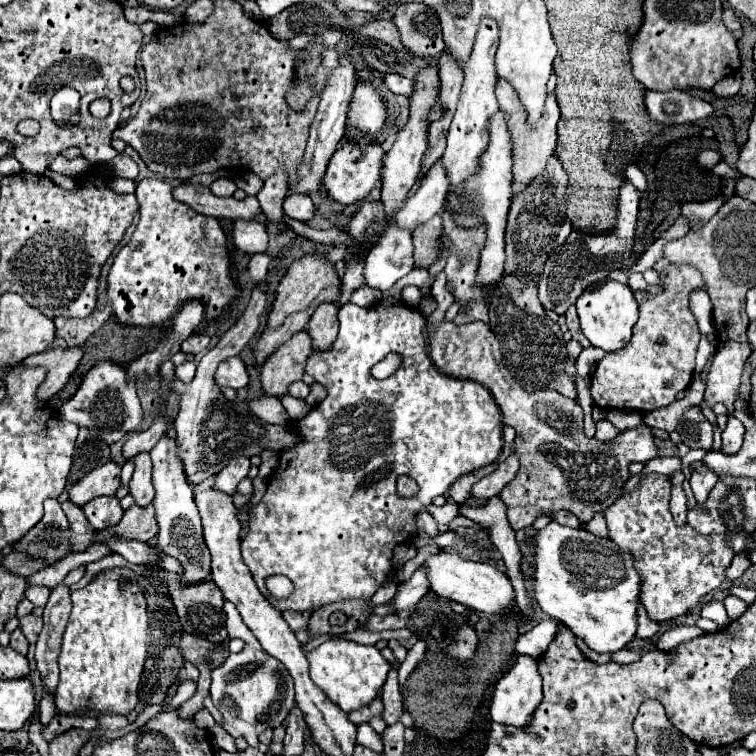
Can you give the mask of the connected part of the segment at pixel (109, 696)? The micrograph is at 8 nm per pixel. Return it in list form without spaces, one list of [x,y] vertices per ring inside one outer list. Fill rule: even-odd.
[[[111,568],[101,572],[97,578],[93,578],[83,590],[71,592],[71,616],[65,628],[61,656],[59,656],[59,668],[61,668],[61,682],[57,686],[55,694],[55,706],[59,712],[73,714],[81,708],[97,710],[97,712],[111,712],[111,714],[129,714],[135,710],[137,704],[137,688],[147,656],[147,602],[141,594],[135,572],[129,568]]]

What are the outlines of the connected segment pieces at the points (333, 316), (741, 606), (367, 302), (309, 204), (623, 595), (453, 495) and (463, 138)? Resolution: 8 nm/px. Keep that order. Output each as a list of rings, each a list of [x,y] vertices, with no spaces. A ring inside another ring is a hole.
[[[321,304],[309,324],[307,324],[307,332],[313,340],[313,350],[327,350],[333,342],[335,342],[335,336],[337,336],[337,328],[339,328],[339,322],[337,322],[337,306],[335,304]]]
[[[727,596],[723,604],[725,604],[725,610],[727,610],[729,620],[737,620],[747,610],[747,604],[743,600],[739,600],[737,596]]]
[[[356,290],[351,298],[351,302],[360,306],[360,307],[371,307],[381,298],[381,291],[380,290]],[[374,291],[374,292],[373,292]]]
[[[291,194],[285,198],[283,202],[283,210],[289,218],[299,220],[299,222],[309,222],[315,216],[315,202],[311,196],[307,194]]]
[[[557,522],[539,530],[535,546],[535,598],[541,610],[569,626],[595,652],[617,652],[625,648],[637,632],[637,606],[643,580],[633,566],[631,552],[623,552],[609,538],[599,538],[583,528],[569,528]]]
[[[469,472],[467,476],[461,476],[461,478],[455,480],[455,484],[449,488],[449,498],[451,498],[453,502],[457,502],[457,504],[463,504],[463,502],[469,498],[471,486],[473,486],[477,480],[479,480],[479,478],[477,478],[473,472]]]
[[[485,16],[479,24],[479,32],[475,36],[475,44],[473,44],[473,52],[467,60],[467,64],[463,66],[463,88],[461,88],[461,96],[459,96],[459,104],[457,104],[457,112],[453,116],[451,128],[449,128],[449,136],[447,136],[447,150],[443,156],[445,168],[447,168],[447,176],[449,176],[449,186],[459,186],[463,180],[467,180],[467,176],[471,172],[475,172],[479,156],[483,154],[483,150],[487,148],[487,120],[489,116],[493,116],[497,112],[497,98],[495,98],[495,52],[499,46],[499,26],[495,24],[495,20],[491,20],[489,16]]]

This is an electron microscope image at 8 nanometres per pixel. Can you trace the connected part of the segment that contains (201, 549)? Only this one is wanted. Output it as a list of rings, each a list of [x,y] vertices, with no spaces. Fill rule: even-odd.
[[[163,436],[149,454],[153,460],[153,484],[157,490],[155,500],[153,500],[155,518],[157,518],[157,526],[159,526],[157,548],[163,554],[173,556],[181,562],[181,566],[183,566],[181,584],[183,586],[205,582],[207,576],[211,574],[211,554],[207,552],[207,546],[203,540],[203,526],[201,526],[199,512],[197,512],[197,506],[193,500],[193,486],[187,484],[183,464],[177,456],[177,444],[175,444],[175,440]]]

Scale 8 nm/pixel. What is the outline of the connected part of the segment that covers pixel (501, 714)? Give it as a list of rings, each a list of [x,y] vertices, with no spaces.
[[[519,656],[515,666],[495,686],[495,694],[491,700],[491,718],[505,726],[525,728],[525,724],[533,720],[535,708],[541,704],[541,700],[543,694],[541,694],[541,676],[537,670],[537,660],[531,656]]]

